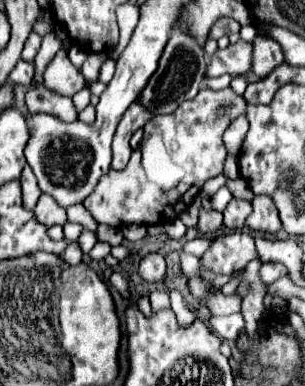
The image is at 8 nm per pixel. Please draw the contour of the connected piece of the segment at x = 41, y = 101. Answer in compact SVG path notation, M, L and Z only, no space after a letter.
M44 83L36 85L36 87L28 87L26 91L26 105L30 113L50 113L50 115L58 115L64 121L76 121L78 119L78 111L74 107L72 97L64 97L56 91L50 91L44 87Z

